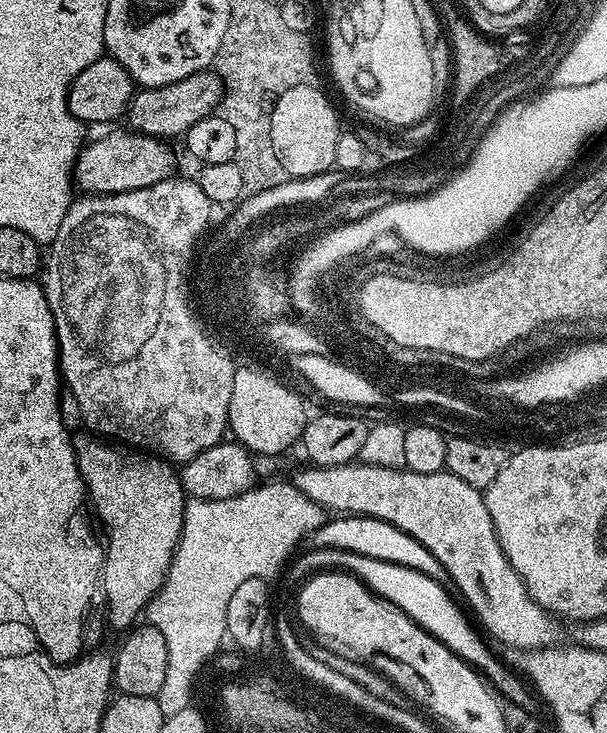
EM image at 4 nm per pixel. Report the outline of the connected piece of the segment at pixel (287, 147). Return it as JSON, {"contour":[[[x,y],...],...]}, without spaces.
{"contour":[[[309,82],[294,86],[294,90],[286,90],[286,94],[275,98],[270,109],[270,135],[274,142],[274,152],[278,154],[278,161],[282,162],[292,178],[319,177],[328,167],[331,169],[335,165],[335,146],[342,137],[331,102],[324,97],[323,90],[315,88],[314,85],[315,83]]]}

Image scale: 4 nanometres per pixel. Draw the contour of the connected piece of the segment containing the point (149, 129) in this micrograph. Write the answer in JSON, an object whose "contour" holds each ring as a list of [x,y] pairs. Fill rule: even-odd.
{"contour":[[[216,70],[192,74],[182,82],[174,82],[162,88],[140,88],[133,91],[132,101],[128,103],[127,127],[131,131],[144,132],[148,136],[183,137],[184,133],[190,130],[190,126],[194,126],[194,122],[202,122],[202,118],[217,111],[225,91],[224,81],[220,79],[219,71]]]}

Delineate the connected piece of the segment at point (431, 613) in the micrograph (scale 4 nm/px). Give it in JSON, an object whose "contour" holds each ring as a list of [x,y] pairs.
{"contour":[[[309,548],[301,551],[287,565],[287,572],[288,580],[293,586],[304,584],[311,576],[316,576],[320,572],[345,572],[351,576],[357,576],[374,595],[389,600],[398,611],[406,613],[419,628],[427,630],[434,638],[441,640],[453,654],[462,657],[473,668],[483,673],[489,685],[497,693],[507,692],[508,696],[512,696],[520,704],[530,705],[528,696],[521,688],[522,684],[517,684],[516,680],[507,674],[509,665],[505,661],[495,660],[492,657],[491,650],[480,641],[481,633],[474,627],[465,609],[459,603],[456,605],[452,601],[453,593],[451,591],[448,593],[449,589],[445,585],[434,582],[434,578],[426,578],[426,574],[418,570],[410,570],[406,566],[398,566],[394,562],[382,562],[378,558],[370,558],[362,554],[354,554],[350,550],[337,548]]]}

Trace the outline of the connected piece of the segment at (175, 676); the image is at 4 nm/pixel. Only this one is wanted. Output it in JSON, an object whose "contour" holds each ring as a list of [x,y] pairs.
{"contour":[[[292,482],[264,484],[261,488],[253,486],[234,498],[189,499],[185,503],[182,534],[172,555],[164,584],[156,591],[156,597],[148,603],[146,609],[147,623],[156,628],[166,641],[166,682],[162,682],[162,690],[158,690],[155,697],[158,706],[162,706],[165,717],[178,714],[178,710],[186,710],[193,703],[192,690],[197,687],[198,682],[192,679],[192,672],[204,672],[207,660],[221,651],[226,640],[226,606],[230,606],[234,590],[238,590],[238,586],[242,586],[246,578],[263,580],[272,578],[280,567],[281,571],[304,537],[318,530],[325,519],[326,510],[318,502],[302,494],[302,490],[298,490]]]}

